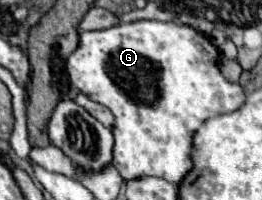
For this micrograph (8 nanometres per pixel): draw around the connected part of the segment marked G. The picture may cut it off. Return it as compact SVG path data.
M137 20L107 30L81 32L79 46L67 58L67 74L75 88L113 112L113 164L123 180L157 176L179 184L193 168L193 136L199 126L211 116L235 112L245 104L243 88L237 82L229 82L219 70L217 44L187 24Z

